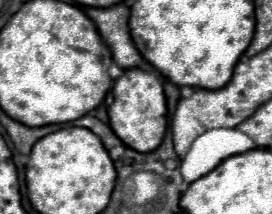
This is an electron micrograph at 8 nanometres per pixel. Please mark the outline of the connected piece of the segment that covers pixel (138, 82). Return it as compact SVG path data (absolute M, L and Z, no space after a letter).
M128 68L118 80L114 80L112 94L114 94L114 104L108 108L108 116L116 136L132 150L138 152L156 150L166 132L166 98L160 76L156 72Z

